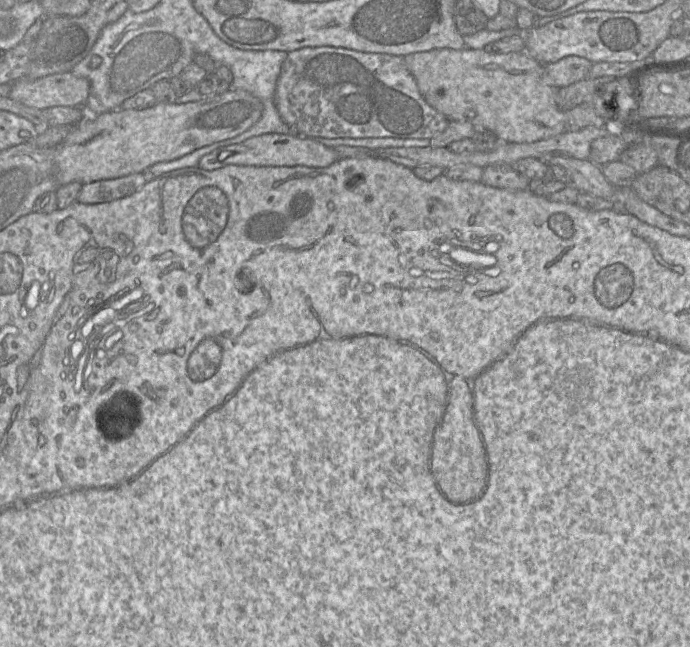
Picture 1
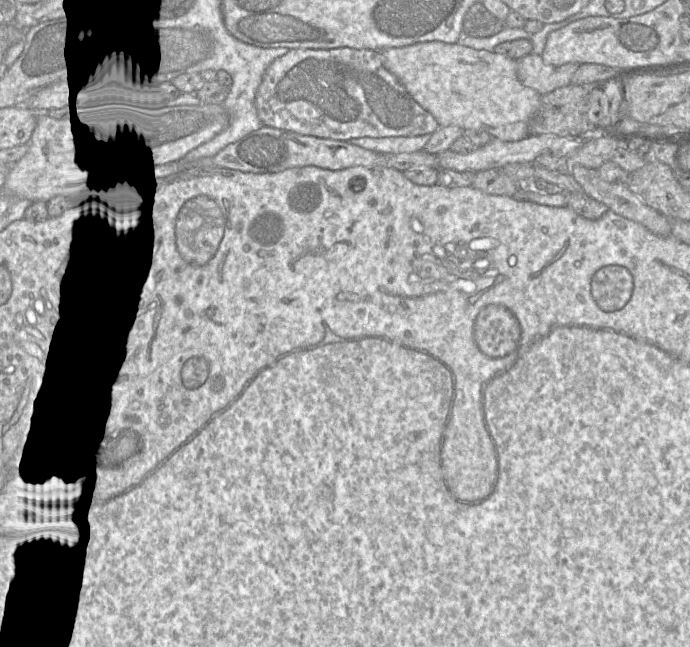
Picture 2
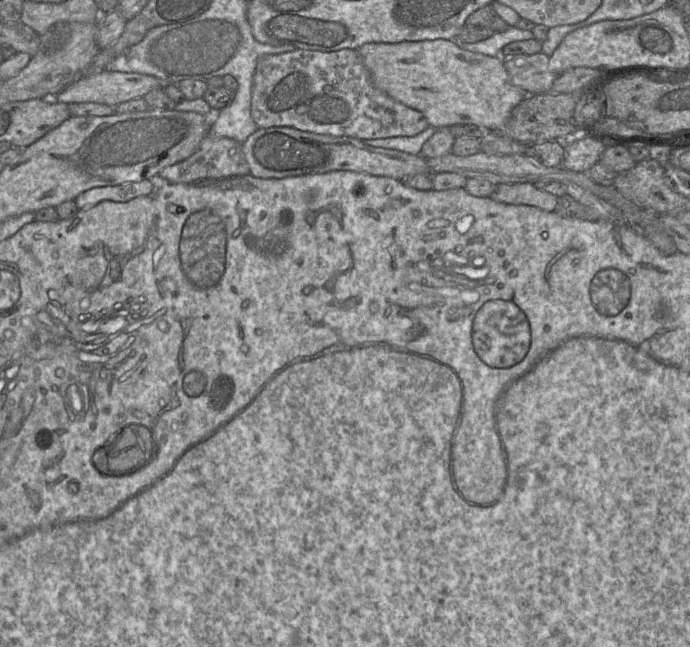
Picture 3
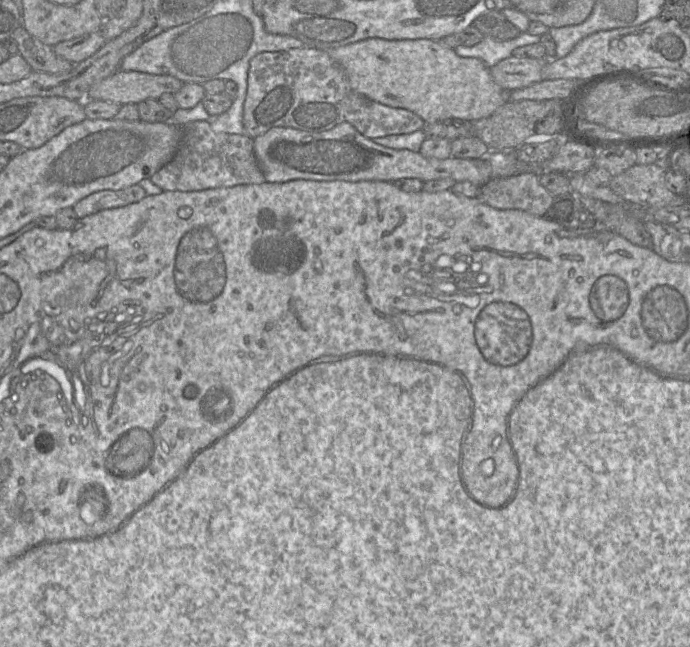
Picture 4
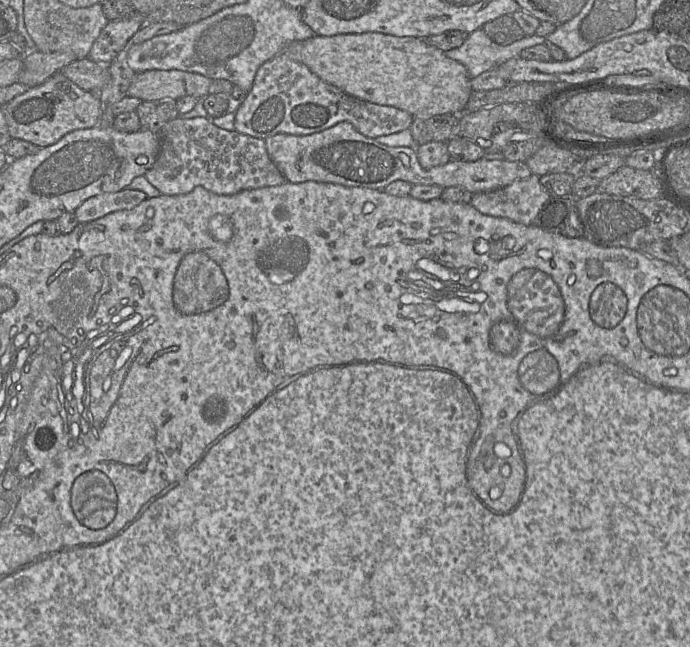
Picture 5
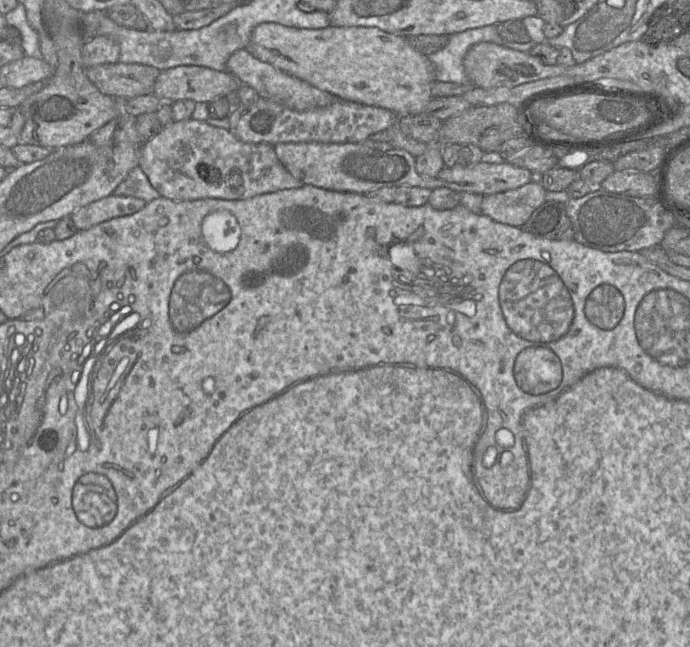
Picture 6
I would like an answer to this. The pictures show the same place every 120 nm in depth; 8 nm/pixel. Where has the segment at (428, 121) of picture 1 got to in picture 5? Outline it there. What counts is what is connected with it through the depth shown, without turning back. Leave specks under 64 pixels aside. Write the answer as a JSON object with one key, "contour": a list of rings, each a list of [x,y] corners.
{"contour":[[[279,53],[257,70],[251,90],[236,110],[234,125],[239,133],[265,140],[281,133],[309,135],[347,121],[364,136],[376,139],[410,128],[413,119],[402,109],[351,96],[323,81],[306,65]]]}

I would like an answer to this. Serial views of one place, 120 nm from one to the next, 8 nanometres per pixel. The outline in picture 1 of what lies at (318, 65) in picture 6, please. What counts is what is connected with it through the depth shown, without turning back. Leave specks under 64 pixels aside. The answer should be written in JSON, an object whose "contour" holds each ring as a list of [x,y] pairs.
{"contour":[[[432,49],[405,55],[405,64],[414,76],[425,101],[450,122],[470,123],[477,131],[486,131],[500,142],[533,143],[566,131],[566,117],[557,105],[557,88],[546,82],[544,65],[526,51],[494,54],[483,49]]]}

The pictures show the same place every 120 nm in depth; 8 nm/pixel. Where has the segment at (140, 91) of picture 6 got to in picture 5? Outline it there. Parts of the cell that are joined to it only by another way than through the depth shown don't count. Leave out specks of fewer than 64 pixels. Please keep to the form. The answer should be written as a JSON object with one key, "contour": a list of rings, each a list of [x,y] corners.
{"contour":[[[89,58],[76,59],[60,72],[83,90],[97,94],[110,79],[109,64],[100,64]]]}

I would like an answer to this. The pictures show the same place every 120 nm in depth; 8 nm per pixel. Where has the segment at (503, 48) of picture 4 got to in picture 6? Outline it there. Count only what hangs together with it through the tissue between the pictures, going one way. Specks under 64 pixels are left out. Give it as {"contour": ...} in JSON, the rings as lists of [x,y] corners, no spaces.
{"contour":[[[495,24],[467,29],[449,35],[447,45],[428,56],[435,70],[435,81],[463,84],[469,81],[463,67],[463,59],[468,49],[479,42],[492,42],[506,48],[529,53],[536,43],[515,43],[504,40],[497,32]]]}

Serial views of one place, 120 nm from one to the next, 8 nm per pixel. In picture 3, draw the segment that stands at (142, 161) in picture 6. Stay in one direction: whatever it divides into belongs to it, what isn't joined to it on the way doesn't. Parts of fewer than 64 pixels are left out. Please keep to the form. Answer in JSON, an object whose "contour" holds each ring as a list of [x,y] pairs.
{"contour":[[[207,135],[194,154],[181,162],[167,166],[158,175],[172,184],[189,184],[201,180],[225,179],[249,175],[249,173],[250,169],[244,158],[240,143],[230,138],[216,138]]]}

